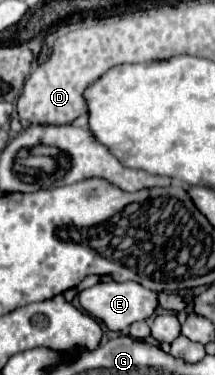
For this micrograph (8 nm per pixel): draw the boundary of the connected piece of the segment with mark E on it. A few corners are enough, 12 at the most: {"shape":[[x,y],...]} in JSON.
{"shape":[[102,281],[80,305],[110,331],[146,321],[158,293],[136,281]]}

